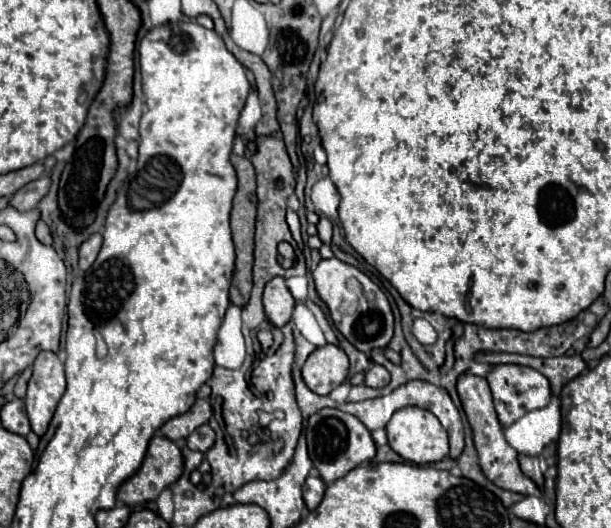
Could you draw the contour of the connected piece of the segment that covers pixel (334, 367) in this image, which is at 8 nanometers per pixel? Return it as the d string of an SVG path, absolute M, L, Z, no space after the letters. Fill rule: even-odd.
M335 344L315 348L303 364L303 380L315 394L329 394L347 380L347 372L349 358Z

